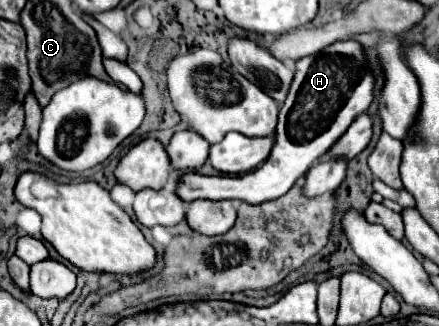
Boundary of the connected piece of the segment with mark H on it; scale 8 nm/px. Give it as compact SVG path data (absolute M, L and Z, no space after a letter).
M354 40L334 42L320 54L298 60L290 92L278 114L276 142L270 158L254 172L240 176L202 176L198 172L186 172L178 180L176 194L184 202L206 198L246 200L248 204L262 204L284 196L294 182L304 176L306 170L348 130L352 120L368 110L372 104L372 86L374 80L362 60L362 48Z

